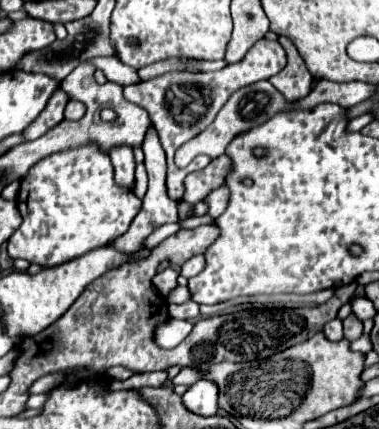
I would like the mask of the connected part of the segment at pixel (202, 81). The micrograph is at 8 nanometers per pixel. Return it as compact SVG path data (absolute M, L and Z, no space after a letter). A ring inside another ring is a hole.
M263 38L245 54L243 60L239 60L237 64L227 64L223 70L195 72L195 74L193 72L169 72L169 74L151 78L147 82L137 82L137 84L123 88L123 94L129 102L137 102L149 112L151 122L161 138L161 146L167 152L167 192L171 200L183 198L183 180L189 172L203 170L211 161L207 155L199 155L187 168L177 168L173 164L175 150L187 140L191 140L193 136L197 136L199 132L203 132L213 122L219 108L225 104L225 100L235 90L260 80L268 80L281 72L285 64L287 64L287 54L281 48L281 44L275 40Z

